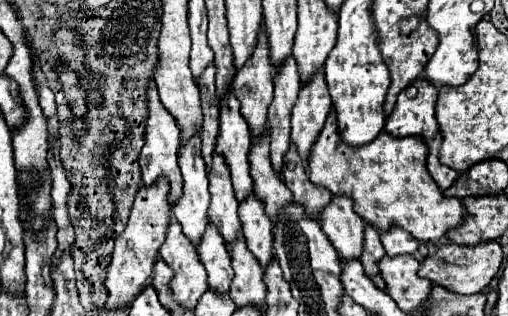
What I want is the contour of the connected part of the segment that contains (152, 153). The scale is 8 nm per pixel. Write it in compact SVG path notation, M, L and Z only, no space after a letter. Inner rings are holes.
M150 84L148 88L148 122L146 122L146 144L140 152L140 168L142 168L142 178L144 186L154 184L160 178L166 178L170 182L170 192L168 192L168 202L170 206L178 202L178 196L182 196L182 174L178 166L178 150L180 150L180 128L172 114L162 106L156 84Z

